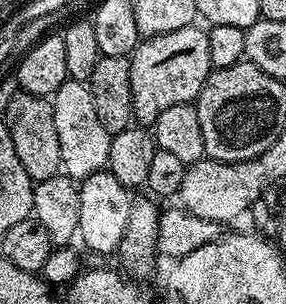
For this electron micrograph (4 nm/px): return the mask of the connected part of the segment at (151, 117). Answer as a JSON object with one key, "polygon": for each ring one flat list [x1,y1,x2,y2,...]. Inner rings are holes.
{"polygon":[[192,24,185,28,177,28,173,32,165,32,164,34,153,34,144,37,135,50,130,54,131,67,129,68,129,80,133,88,133,108,135,109,133,118,139,124,154,124,157,116,161,116,161,112,165,112,165,108,173,108,173,104,185,104,186,102,194,103,198,99,201,88,207,83,207,78,213,69,211,61,209,60,209,40,207,39,207,30,201,28,198,30,198,25]]}

